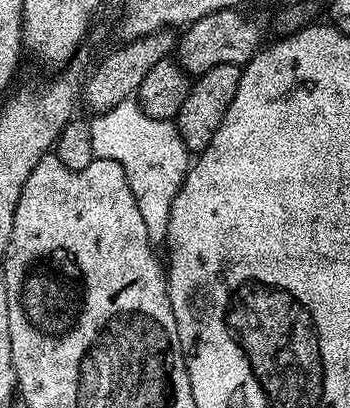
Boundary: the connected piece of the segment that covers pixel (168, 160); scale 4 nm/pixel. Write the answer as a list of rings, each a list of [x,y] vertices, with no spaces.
[[[130,99],[96,114],[90,120],[90,133],[95,157],[117,161],[124,169],[152,246],[164,244],[173,197],[179,192],[191,166],[191,153],[181,141],[178,124],[172,120],[150,118],[136,100]]]

